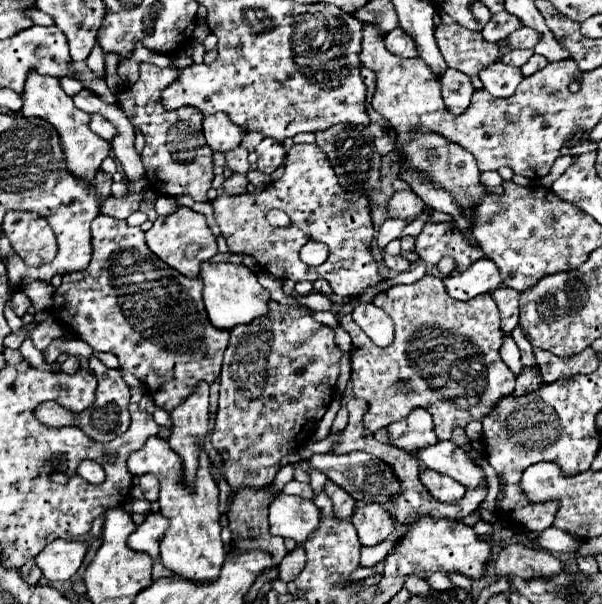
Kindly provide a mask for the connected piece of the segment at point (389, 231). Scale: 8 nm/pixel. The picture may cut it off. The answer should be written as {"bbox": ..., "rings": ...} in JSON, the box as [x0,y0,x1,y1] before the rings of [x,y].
{"bbox":[377,220,405,250],"rings":[[[385,220],[383,226],[379,228],[379,236],[377,236],[377,246],[379,246],[379,250],[385,250],[385,246],[387,246],[391,240],[395,240],[395,238],[401,234],[403,228],[405,228],[405,220]]]}

